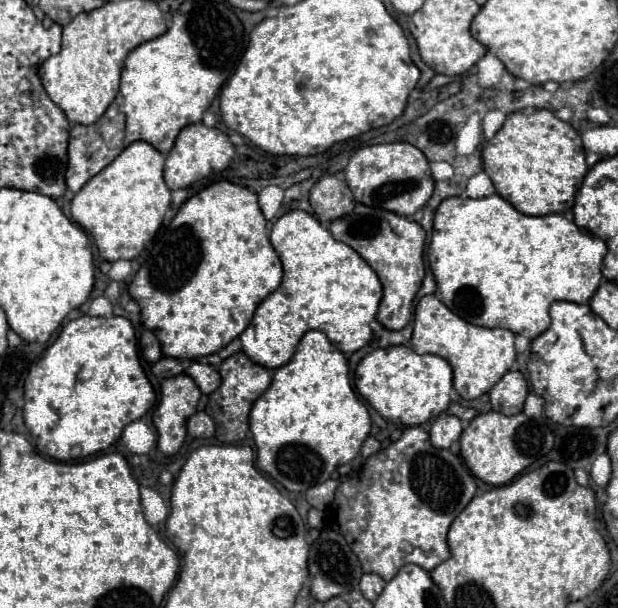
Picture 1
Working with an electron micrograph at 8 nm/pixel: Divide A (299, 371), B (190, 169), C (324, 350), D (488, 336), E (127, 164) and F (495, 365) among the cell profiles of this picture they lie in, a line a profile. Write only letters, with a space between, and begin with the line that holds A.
A C
B
D F
E

